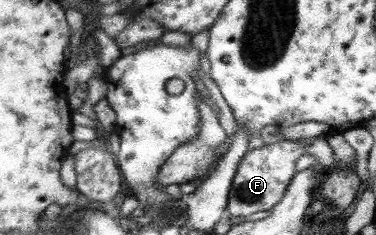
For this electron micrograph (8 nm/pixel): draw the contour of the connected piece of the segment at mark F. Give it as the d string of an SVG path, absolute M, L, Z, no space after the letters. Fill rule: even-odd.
M312 139L308 141L280 141L272 145L264 145L260 149L252 149L242 157L242 161L238 165L236 175L234 176L232 188L230 189L227 209L230 215L234 217L246 217L252 215L256 211L268 211L282 201L290 180L296 175L297 160L306 154L306 146L312 143Z

